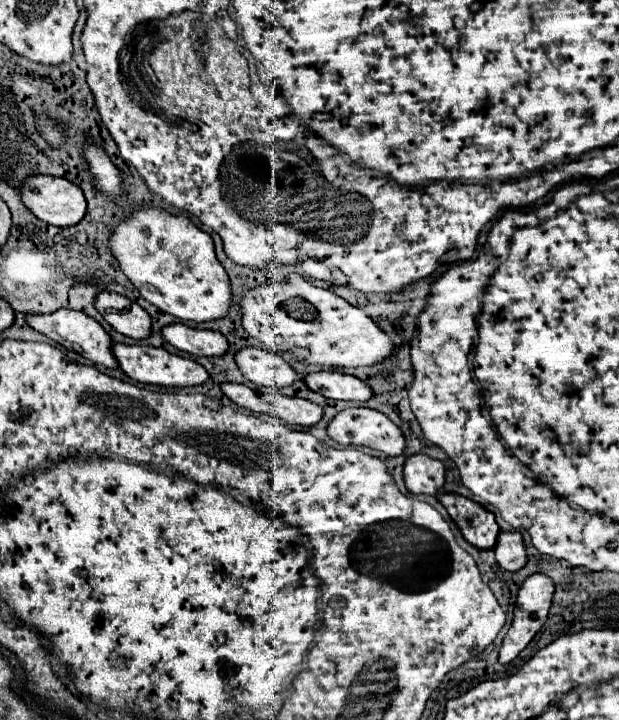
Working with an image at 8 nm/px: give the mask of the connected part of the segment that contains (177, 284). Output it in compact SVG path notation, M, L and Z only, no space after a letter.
M141 204L137 210L129 214L129 218L123 218L113 234L109 236L107 248L115 256L119 268L123 274L133 282L133 286L141 292L141 296L157 306L161 312L173 314L175 318L183 322L205 322L223 318L231 308L231 286L225 268L219 264L213 240L207 232L199 230L187 216L173 216L157 206L145 206Z

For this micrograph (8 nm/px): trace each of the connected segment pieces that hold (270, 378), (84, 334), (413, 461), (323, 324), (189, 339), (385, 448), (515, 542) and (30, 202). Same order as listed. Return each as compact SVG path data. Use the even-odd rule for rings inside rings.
M245 346L235 354L235 362L243 376L259 386L291 386L297 380L295 370L277 354L253 346ZM279 362L281 362L281 376L279 376Z
M61 308L61 310L51 312L51 314L27 314L25 320L31 328L49 336L53 342L65 346L67 350L73 350L73 352L77 350L83 358L87 358L95 364L101 364L101 366L107 366L107 368L117 368L117 362L115 362L113 352L111 352L111 338L103 330L103 326L97 320L93 320L91 316L87 316L83 312L77 312L77 310Z
M415 454L407 458L403 476L411 494L437 494L445 482L445 466L431 456Z
M295 272L287 274L283 280L267 278L267 282L263 282L261 286L247 290L243 294L243 300L239 306L241 306L241 324L249 336L261 340L269 350L291 348L291 346L307 348L311 352L311 362L319 364L327 370L345 372L351 368L373 366L373 364L387 360L393 352L389 336L383 330L379 330L379 326L369 316L365 316L359 308L351 306L349 302L345 302L331 290L317 288L317 286L309 284L303 276L299 276Z
M181 322L165 326L161 330L161 336L165 342L175 346L177 350L193 356L221 356L229 348L227 338L221 332L191 328Z
M367 406L341 410L327 426L327 434L345 446L367 446L387 456L399 456L405 448L401 430L381 412Z
M501 532L497 538L497 544L493 546L493 552L499 566L509 572L521 570L527 562L523 538L519 532Z
M29 176L19 186L21 202L43 222L73 226L83 220L87 202L81 188L57 176Z

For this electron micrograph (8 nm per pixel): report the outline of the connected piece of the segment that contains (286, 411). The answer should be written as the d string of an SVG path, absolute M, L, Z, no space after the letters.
M227 382L227 384L221 384L221 390L237 406L247 408L251 412L265 412L265 414L277 416L291 426L313 426L323 416L321 406L297 396L291 398L291 396L279 394L275 388L257 392L249 386Z

